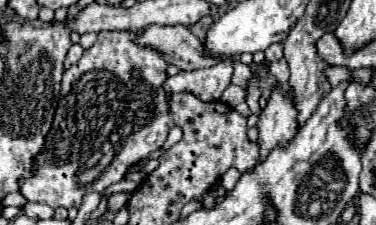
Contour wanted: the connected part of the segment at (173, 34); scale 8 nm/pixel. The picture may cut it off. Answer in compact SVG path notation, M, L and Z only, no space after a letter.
M149 25L141 31L141 37L137 39L141 45L151 45L153 49L161 51L165 59L179 67L181 71L197 71L205 67L213 67L219 63L219 59L213 59L213 55L205 55L203 43L191 33L187 27L159 27Z

